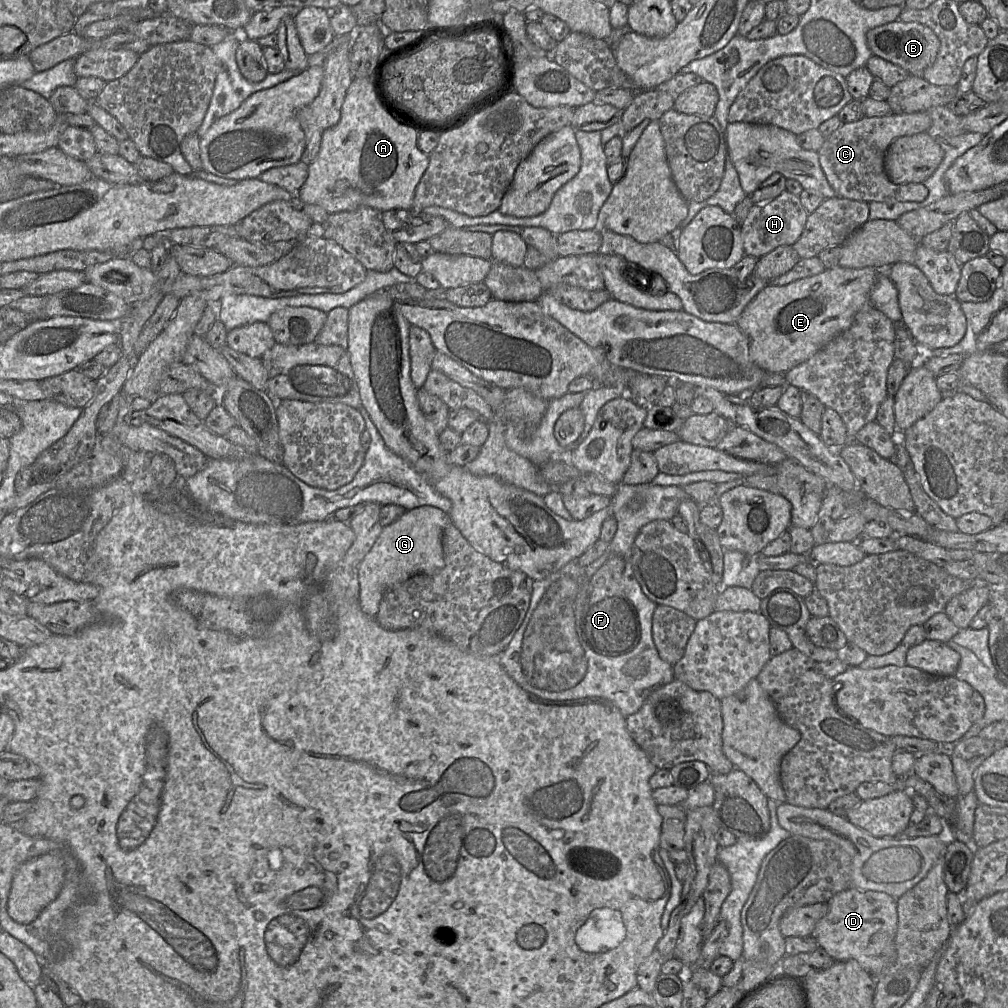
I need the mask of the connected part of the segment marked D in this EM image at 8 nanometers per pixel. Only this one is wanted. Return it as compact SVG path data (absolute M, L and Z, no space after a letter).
M849 887L836 893L827 905L826 915L817 922L811 936L835 961L856 960L872 976L885 976L899 970L893 967L897 956L895 936L898 928L897 904L894 898L884 892Z

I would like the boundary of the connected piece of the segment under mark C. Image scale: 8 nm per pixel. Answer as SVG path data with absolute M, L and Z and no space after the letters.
M926 112L910 114L891 114L884 117L863 117L857 122L842 124L828 138L818 151L819 161L826 178L836 193L836 196L863 202L896 203L904 201L920 202L929 194L923 183L894 184L884 170L884 157L890 144L897 138L926 132L932 125Z

